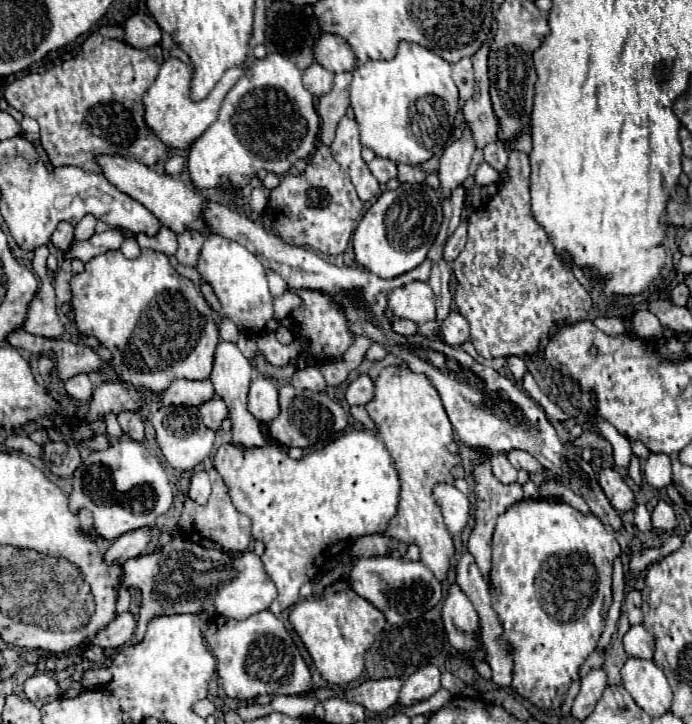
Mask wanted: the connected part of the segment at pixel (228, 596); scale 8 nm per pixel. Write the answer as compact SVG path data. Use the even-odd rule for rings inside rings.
M172 537L160 549L128 559L122 565L122 585L140 589L142 593L136 639L142 639L146 625L162 615L204 611L212 617L222 615L232 619L246 619L268 609L276 597L276 587L254 551L232 555L230 559L230 555L224 551L202 547L184 537Z

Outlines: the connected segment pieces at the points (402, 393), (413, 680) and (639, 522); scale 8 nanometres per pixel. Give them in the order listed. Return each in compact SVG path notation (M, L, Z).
M406 365L386 367L374 381L372 403L364 407L376 423L378 437L392 455L392 463L400 475L398 513L392 517L384 535L392 535L392 539L400 539L406 545L416 543L420 547L420 563L424 563L436 579L444 581L454 545L452 535L444 527L440 507L434 503L432 487L440 481L454 483L450 469L460 463L460 457L452 453L454 433L440 395L426 375L412 373Z
M424 665L424 667L416 669L406 679L406 683L402 685L398 703L402 703L402 705L414 705L418 701L430 699L438 689L440 689L440 671L438 671L438 667Z
M636 509L634 511L634 523L640 531L650 531L652 529L652 519L650 519L648 509Z

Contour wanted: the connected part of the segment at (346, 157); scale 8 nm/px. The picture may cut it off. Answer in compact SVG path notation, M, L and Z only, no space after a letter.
M348 117L340 119L336 137L330 149L332 149L334 159L340 163L340 167L346 171L346 175L354 183L358 197L362 201L374 199L380 191L380 183L374 179L368 165L360 157L362 145L360 145L360 133L358 133L356 119L348 119Z

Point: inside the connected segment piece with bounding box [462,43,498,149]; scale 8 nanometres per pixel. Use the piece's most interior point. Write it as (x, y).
(478, 115)

